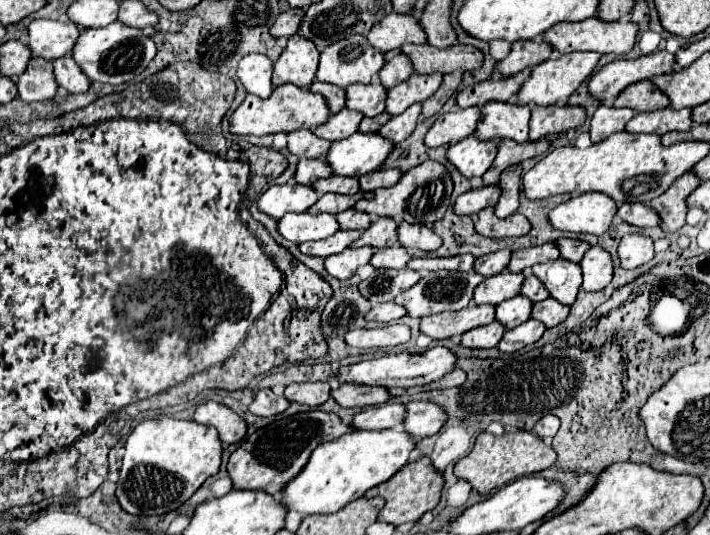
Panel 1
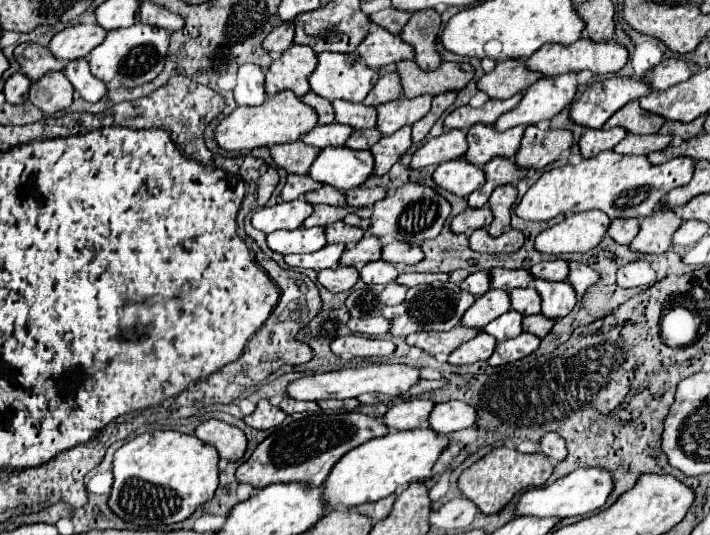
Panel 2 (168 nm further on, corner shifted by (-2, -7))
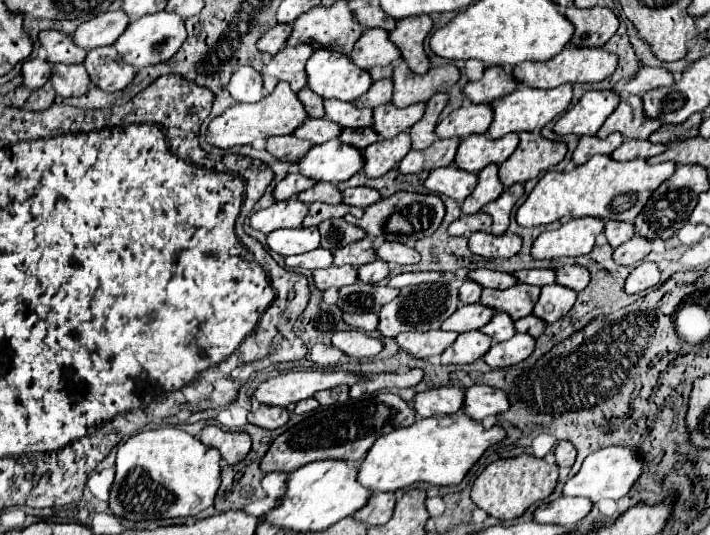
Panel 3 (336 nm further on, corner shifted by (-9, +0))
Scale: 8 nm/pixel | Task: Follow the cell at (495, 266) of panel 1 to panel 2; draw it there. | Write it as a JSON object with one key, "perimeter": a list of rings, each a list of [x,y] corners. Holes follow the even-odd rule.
{"perimeter":[[[477,272],[477,274],[469,274],[467,280],[463,280],[459,284],[463,290],[467,290],[469,294],[473,294],[475,298],[483,296],[489,288],[491,288],[491,282],[489,282],[489,272]]]}

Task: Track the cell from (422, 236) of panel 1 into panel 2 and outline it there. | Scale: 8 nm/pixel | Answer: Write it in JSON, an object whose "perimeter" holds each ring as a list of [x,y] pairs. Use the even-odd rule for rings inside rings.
{"perimeter":[[[391,242],[383,246],[383,256],[385,262],[391,264],[417,264],[423,260],[423,252],[419,246],[409,246],[405,242]]]}

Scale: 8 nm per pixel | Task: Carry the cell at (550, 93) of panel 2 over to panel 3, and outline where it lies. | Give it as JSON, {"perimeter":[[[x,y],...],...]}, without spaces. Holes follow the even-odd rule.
{"perimeter":[[[566,83],[554,89],[536,89],[536,87],[518,87],[514,93],[496,99],[494,105],[494,121],[488,129],[488,137],[504,137],[510,131],[540,131],[546,123],[550,123],[556,115],[568,109],[572,101],[572,85]]]}

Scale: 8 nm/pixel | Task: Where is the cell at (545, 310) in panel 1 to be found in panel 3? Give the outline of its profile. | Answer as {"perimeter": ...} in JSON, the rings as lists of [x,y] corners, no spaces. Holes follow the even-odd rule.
{"perimeter":[[[528,315],[528,317],[518,319],[514,325],[516,325],[516,331],[530,333],[534,337],[540,337],[544,333],[544,329],[546,329],[546,323],[540,317],[534,317],[534,315]]]}

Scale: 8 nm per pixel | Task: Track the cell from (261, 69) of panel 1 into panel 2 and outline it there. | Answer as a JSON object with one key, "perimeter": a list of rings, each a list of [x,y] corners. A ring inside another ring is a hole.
{"perimeter":[[[243,64],[237,70],[237,86],[235,86],[235,102],[237,106],[259,106],[265,96],[265,74],[259,66]]]}

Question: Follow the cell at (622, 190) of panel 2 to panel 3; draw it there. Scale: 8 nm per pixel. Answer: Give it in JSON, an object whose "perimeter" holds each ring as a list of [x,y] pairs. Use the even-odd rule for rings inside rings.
{"perimeter":[[[594,155],[584,165],[574,167],[572,171],[548,171],[528,195],[528,199],[518,207],[516,221],[522,227],[546,225],[558,219],[572,217],[600,217],[600,219],[618,219],[634,221],[636,215],[644,209],[650,195],[656,187],[670,179],[676,171],[676,163],[666,161],[650,165],[646,159],[634,161],[616,161],[610,155]]]}

